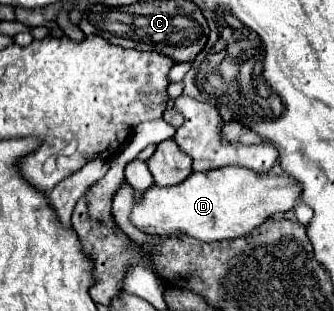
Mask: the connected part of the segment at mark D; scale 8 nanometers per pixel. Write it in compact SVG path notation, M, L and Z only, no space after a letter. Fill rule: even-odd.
M219 168L213 172L193 172L179 186L157 186L145 190L133 204L129 220L141 232L153 236L193 236L203 242L243 236L265 218L291 210L301 192L291 176L259 176L247 168Z

